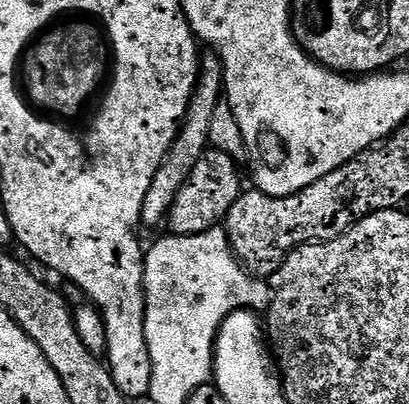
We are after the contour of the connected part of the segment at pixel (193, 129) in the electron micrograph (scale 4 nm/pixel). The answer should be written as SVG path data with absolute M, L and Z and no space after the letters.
M208 53L203 56L200 64L200 78L190 97L188 111L184 115L184 121L180 124L180 132L177 133L175 141L170 145L164 160L158 165L158 173L154 173L154 181L150 181L150 189L146 192L146 201L142 201L141 224L145 228L156 227L165 222L168 211L172 208L174 197L186 185L194 165L209 150L210 144L210 117L214 117L214 109L222 101L222 88L224 86L224 68L221 67L219 59L215 54Z

